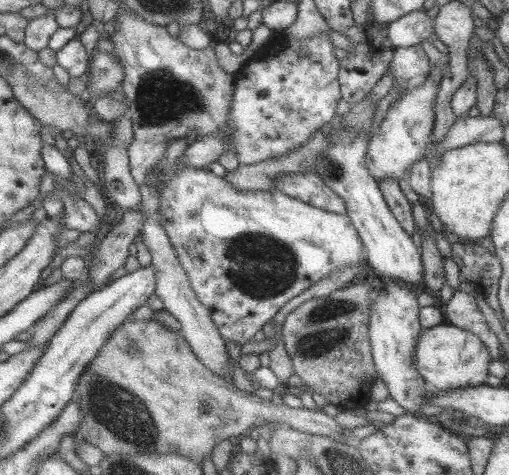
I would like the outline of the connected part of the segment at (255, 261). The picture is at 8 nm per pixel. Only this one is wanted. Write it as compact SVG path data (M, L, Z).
M187 138L173 141L163 161L153 169L163 172L163 181L159 185L162 188L162 204L157 215L188 272L199 300L211 310L215 324L227 341L240 346L253 340L255 334L267 322L272 322L291 299L302 295L307 288L336 268L365 264L361 274L370 273L362 240L346 214L315 208L315 205L279 189L259 192L239 190L209 169L185 169L179 165L179 160L187 148Z

